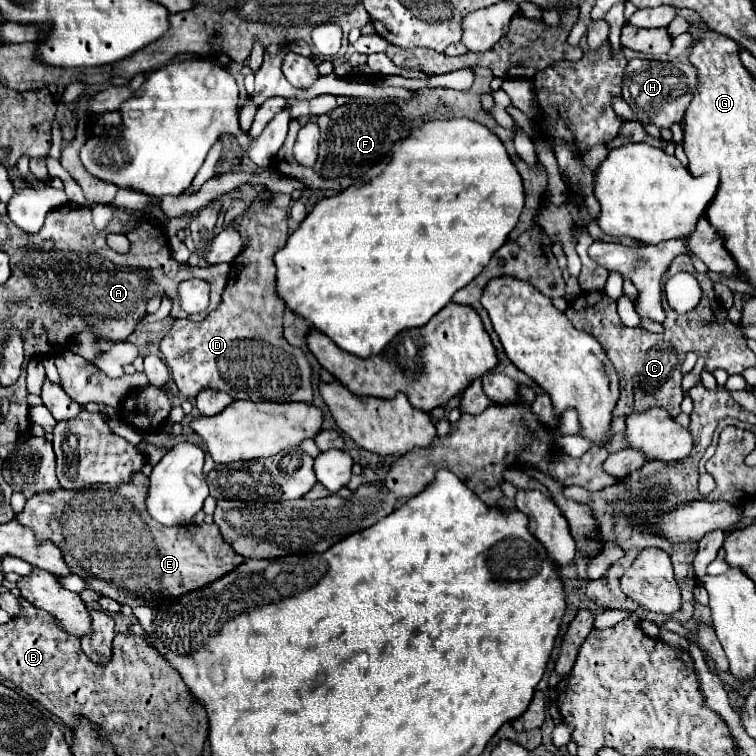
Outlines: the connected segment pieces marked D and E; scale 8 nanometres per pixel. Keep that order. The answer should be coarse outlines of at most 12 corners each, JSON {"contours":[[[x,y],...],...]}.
{"contours":[[[259,191],[239,221],[221,303],[159,349],[193,399],[313,401],[283,337],[273,255],[291,195]],[[147,477],[43,491],[15,519],[137,607],[245,559],[215,523],[163,527]]]}

